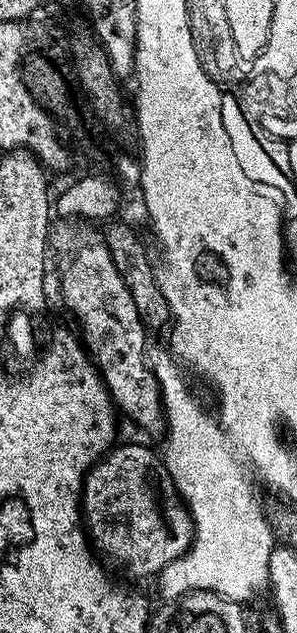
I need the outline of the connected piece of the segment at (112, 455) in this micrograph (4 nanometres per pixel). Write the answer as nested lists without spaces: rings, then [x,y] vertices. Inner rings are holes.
[[[137,442],[114,445],[86,473],[81,512],[92,545],[137,578],[160,575],[167,564],[182,558],[193,544],[193,517],[165,470],[164,461],[158,451],[156,454],[151,447]]]

